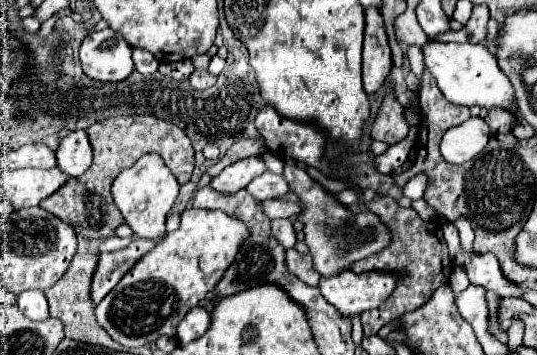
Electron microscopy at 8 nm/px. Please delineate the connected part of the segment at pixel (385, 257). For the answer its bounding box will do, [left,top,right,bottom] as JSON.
[350,197,452,335]

